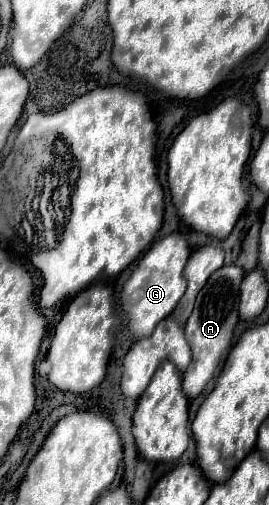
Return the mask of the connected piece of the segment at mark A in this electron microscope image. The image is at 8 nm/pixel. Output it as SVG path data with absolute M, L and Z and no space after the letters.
M223 266L219 268L219 272L215 272L215 276L211 276L211 280L207 280L197 296L195 310L185 324L185 336L193 354L191 364L183 372L183 394L187 398L197 398L203 392L207 382L215 376L225 352L231 348L233 330L239 320L239 284L243 280L243 274L245 272L239 266Z

